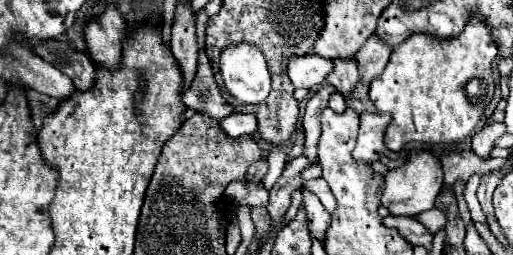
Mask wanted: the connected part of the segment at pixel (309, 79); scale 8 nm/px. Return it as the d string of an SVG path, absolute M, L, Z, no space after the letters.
M316 54L290 58L290 64L288 64L288 76L292 84L296 88L308 88L308 90L312 90L314 86L320 86L332 70L334 70L334 62L320 58Z

